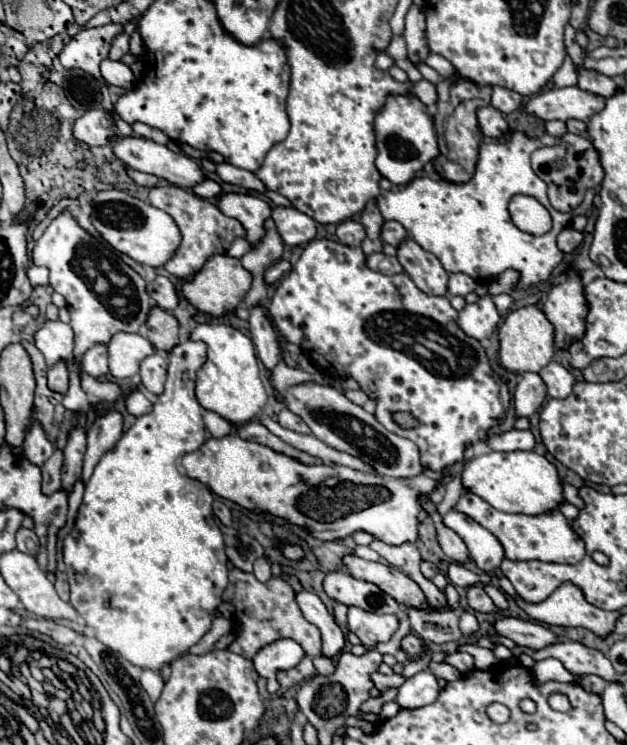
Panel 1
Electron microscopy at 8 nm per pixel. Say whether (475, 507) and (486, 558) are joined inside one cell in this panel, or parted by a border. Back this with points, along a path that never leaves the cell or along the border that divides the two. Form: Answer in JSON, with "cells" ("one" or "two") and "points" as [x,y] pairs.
{"cells":"two","points":[[456,510],[464,513],[464,515],[468,515],[468,517],[477,521],[482,527],[488,529],[492,535],[495,535],[504,548],[505,558]]}

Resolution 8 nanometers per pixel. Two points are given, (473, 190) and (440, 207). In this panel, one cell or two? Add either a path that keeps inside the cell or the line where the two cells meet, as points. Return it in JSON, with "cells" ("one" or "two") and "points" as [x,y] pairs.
{"cells":"one","points":[[465,190],[457,201]]}

